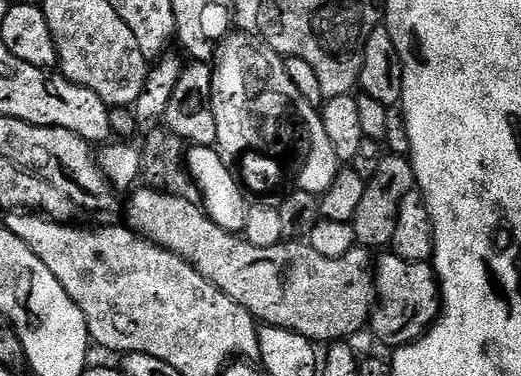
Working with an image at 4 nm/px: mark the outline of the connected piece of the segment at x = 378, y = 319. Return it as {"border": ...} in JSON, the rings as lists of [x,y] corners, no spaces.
{"border":[[[386,252],[374,266],[376,309],[372,315],[374,334],[389,348],[410,346],[433,328],[442,313],[442,291],[438,273],[430,262],[400,260],[393,252]]]}

